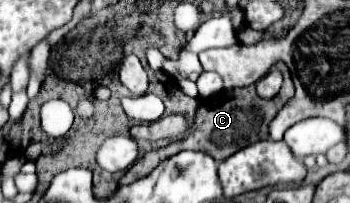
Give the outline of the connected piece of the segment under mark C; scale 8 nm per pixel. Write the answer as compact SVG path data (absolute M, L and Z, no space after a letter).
M277 63L277 69L283 71L285 81L283 81L283 89L279 91L277 97L273 99L261 99L257 95L253 95L253 85L245 87L245 89L229 89L229 91L221 91L215 97L203 99L199 109L197 109L197 117L193 123L193 133L189 137L185 137L185 141L173 141L163 149L151 151L147 153L143 159L139 159L133 165L133 181L149 175L163 159L183 151L183 149L193 149L193 151L205 151L209 153L215 161L225 161L227 157L231 157L233 153L241 151L247 145L253 145L257 141L265 141L269 139L269 123L275 119L277 111L293 97L295 89L293 89L293 81L289 75L289 69L285 67L285 63Z

